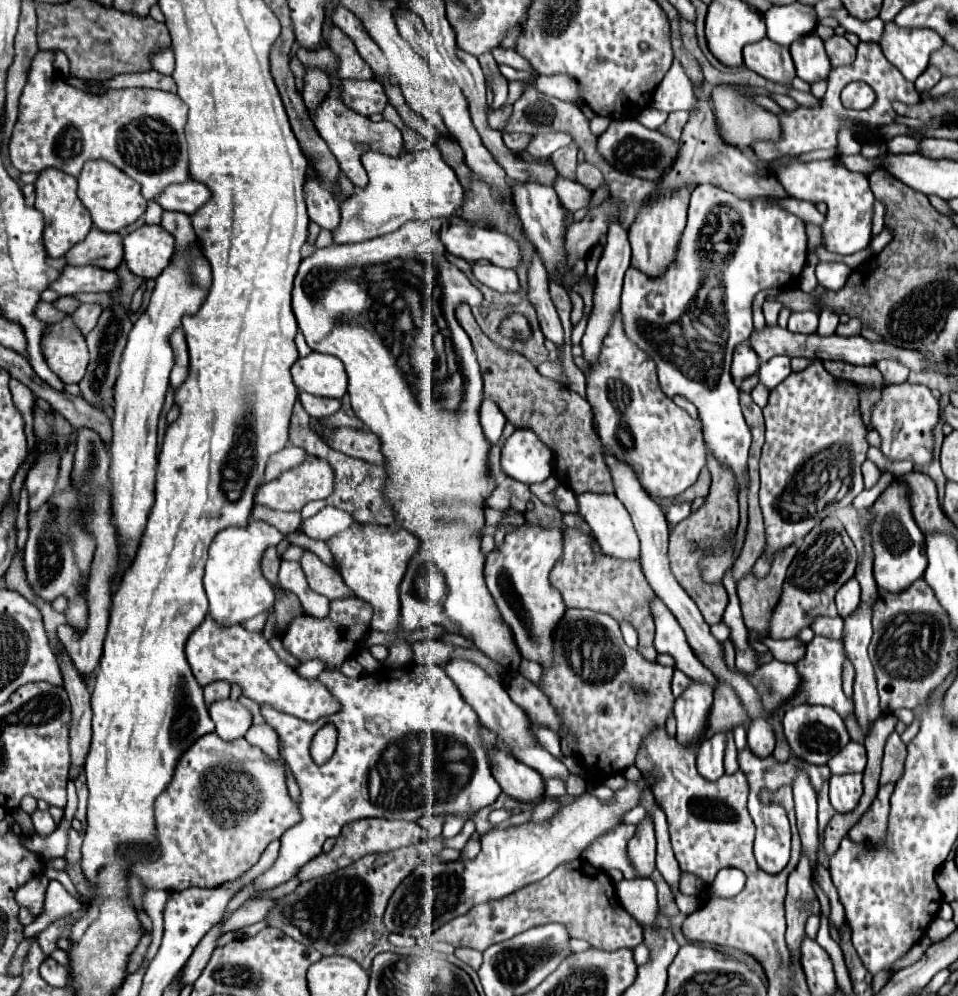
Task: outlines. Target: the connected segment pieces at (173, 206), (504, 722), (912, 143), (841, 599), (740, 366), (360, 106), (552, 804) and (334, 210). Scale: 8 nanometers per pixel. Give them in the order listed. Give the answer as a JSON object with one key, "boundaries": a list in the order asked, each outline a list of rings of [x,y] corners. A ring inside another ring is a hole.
{"boundaries":[[[[186,181],[186,183],[180,183],[180,185],[166,187],[166,191],[162,191],[162,195],[158,195],[158,199],[154,199],[154,201],[164,211],[182,211],[182,213],[192,215],[208,199],[210,199],[210,191],[208,191],[206,185]]],[[[454,659],[450,663],[444,665],[444,671],[448,673],[448,677],[456,683],[456,687],[460,689],[464,701],[476,711],[480,723],[484,727],[488,727],[490,731],[494,731],[498,737],[502,738],[512,747],[512,753],[518,761],[526,763],[528,767],[532,767],[534,771],[538,771],[544,779],[552,779],[558,777],[566,783],[566,791],[572,797],[578,797],[586,791],[586,781],[578,775],[572,775],[566,765],[562,761],[558,761],[554,755],[550,755],[542,745],[538,745],[538,741],[532,735],[532,723],[528,719],[528,715],[508,697],[506,689],[502,683],[498,683],[496,679],[492,679],[482,667],[478,667],[476,663],[464,661],[464,659]]],[[[907,135],[895,136],[887,141],[888,152],[894,154],[915,153],[918,150],[919,142]]],[[[852,577],[846,585],[842,585],[836,593],[836,605],[838,605],[838,615],[846,619],[856,611],[860,605],[860,583]]],[[[740,343],[734,349],[734,359],[732,359],[732,377],[740,383],[742,379],[754,375],[758,371],[760,363],[758,363],[758,355],[754,353],[754,349],[746,343]]],[[[344,79],[338,83],[338,97],[348,109],[366,117],[372,113],[382,113],[388,103],[382,85],[376,79],[370,81]]],[[[548,799],[546,803],[542,803],[540,807],[536,807],[536,809],[532,811],[532,821],[534,821],[534,823],[548,821],[548,819],[552,819],[552,817],[558,813],[558,809],[560,809],[560,805],[558,805],[554,799]]],[[[306,179],[304,195],[310,221],[318,223],[322,229],[336,231],[340,223],[340,203],[334,199],[334,195],[316,179]]]]}

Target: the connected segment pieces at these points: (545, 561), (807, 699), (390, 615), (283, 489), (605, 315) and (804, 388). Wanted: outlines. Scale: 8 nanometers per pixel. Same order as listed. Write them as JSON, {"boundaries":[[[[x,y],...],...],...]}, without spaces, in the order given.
{"boundaries":[[[[526,523],[504,537],[504,541],[486,557],[484,579],[488,591],[496,599],[496,605],[510,625],[516,645],[524,659],[534,661],[542,667],[550,667],[554,663],[554,647],[550,643],[550,635],[554,635],[554,627],[558,619],[566,613],[564,599],[558,589],[550,585],[550,571],[556,561],[562,557],[562,531],[552,527],[544,529],[532,523]]],[[[814,637],[806,645],[806,657],[796,663],[798,673],[802,677],[802,687],[794,699],[786,701],[782,711],[800,705],[800,703],[816,703],[816,705],[828,705],[832,707],[842,719],[850,717],[854,713],[854,703],[848,699],[842,691],[842,663],[844,663],[844,645],[842,641],[836,639],[826,639],[826,637]]],[[[356,525],[332,535],[328,547],[338,563],[338,571],[344,583],[366,603],[372,605],[372,629],[390,633],[398,625],[400,617],[400,595],[398,585],[404,577],[410,557],[418,551],[420,539],[406,529],[392,529],[380,525]]],[[[308,455],[300,465],[284,471],[280,477],[276,477],[274,481],[262,485],[256,495],[254,501],[260,505],[266,505],[270,509],[276,511],[302,511],[302,507],[310,501],[318,501],[318,499],[328,499],[334,491],[334,469],[330,467],[330,463],[326,463],[324,459],[318,459],[314,455]]],[[[612,223],[608,229],[608,241],[604,247],[604,255],[598,263],[596,271],[596,289],[594,289],[594,309],[586,327],[586,333],[582,337],[582,349],[584,349],[584,359],[590,363],[590,367],[598,361],[602,341],[610,329],[610,323],[614,319],[616,309],[620,307],[620,291],[622,291],[622,279],[626,269],[630,267],[630,243],[628,243],[628,233],[622,229],[620,223]]],[[[815,359],[810,367],[788,375],[774,391],[770,391],[768,405],[762,409],[766,421],[766,443],[760,457],[760,509],[764,515],[766,545],[752,567],[752,573],[758,579],[768,575],[770,563],[778,551],[796,545],[818,523],[818,519],[822,521],[836,509],[850,505],[864,489],[860,465],[864,463],[870,445],[866,441],[868,429],[858,415],[858,405],[860,391],[872,387],[874,385],[856,385],[848,379],[838,379],[824,369],[822,360]]]]}

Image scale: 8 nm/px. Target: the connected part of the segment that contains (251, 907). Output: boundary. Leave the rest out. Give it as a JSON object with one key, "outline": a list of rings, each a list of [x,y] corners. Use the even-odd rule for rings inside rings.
{"outline":[[[246,899],[236,911],[232,911],[224,919],[224,923],[220,927],[220,933],[226,935],[228,931],[236,931],[236,929],[242,929],[246,925],[258,923],[268,915],[268,911],[272,907],[274,907],[272,899]]]}

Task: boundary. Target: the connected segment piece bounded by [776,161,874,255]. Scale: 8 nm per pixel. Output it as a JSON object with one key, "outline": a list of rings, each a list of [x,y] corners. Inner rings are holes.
{"outline":[[[792,161],[790,165],[776,169],[776,177],[782,183],[782,187],[790,191],[792,197],[810,203],[824,201],[828,205],[826,221],[822,225],[828,251],[852,255],[868,247],[874,217],[874,195],[870,191],[866,177],[852,177],[850,171],[846,171],[840,165],[834,165],[834,161],[810,161],[810,163]]]}

